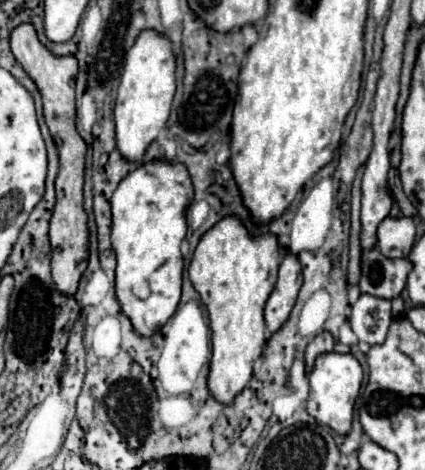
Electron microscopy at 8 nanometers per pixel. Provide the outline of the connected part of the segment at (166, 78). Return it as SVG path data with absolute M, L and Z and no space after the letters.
M142 30L126 54L122 82L116 96L116 146L128 160L140 160L158 132L166 126L176 92L176 56L172 42L158 30Z

